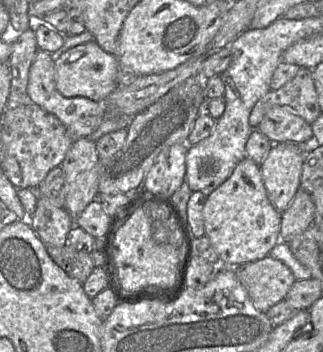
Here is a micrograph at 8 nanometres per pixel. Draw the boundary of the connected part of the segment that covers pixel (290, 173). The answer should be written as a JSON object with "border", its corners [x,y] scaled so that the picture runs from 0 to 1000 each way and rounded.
{"border":[[[916,406],[845,409],[805,469],[830,565],[867,605],[892,591],[929,531],[950,418]]]}

